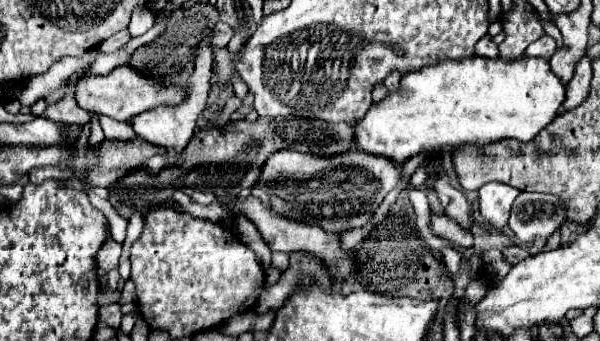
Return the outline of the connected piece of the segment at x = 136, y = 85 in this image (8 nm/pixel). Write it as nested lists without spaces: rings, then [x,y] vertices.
[[[122,66],[122,68],[116,68],[108,76],[90,74],[90,76],[82,78],[74,86],[74,98],[76,98],[76,104],[86,112],[96,112],[96,114],[106,114],[116,120],[126,120],[126,118],[138,116],[140,112],[146,112],[160,104],[180,104],[186,96],[186,90],[188,88],[180,90],[174,86],[166,86],[158,80],[152,80],[144,74],[134,72],[130,66]]]

